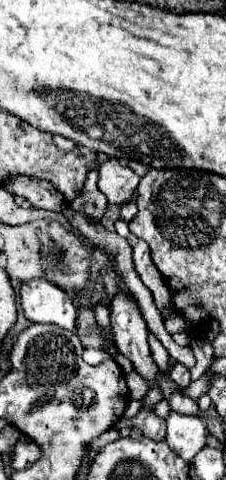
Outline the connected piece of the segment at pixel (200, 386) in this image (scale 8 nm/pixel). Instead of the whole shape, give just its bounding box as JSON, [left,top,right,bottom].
[181,374,209,400]

